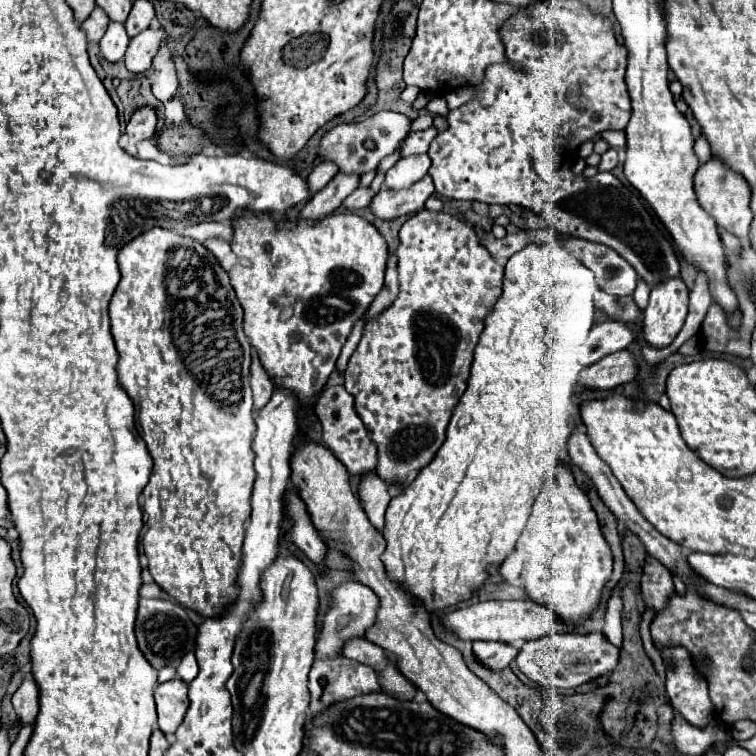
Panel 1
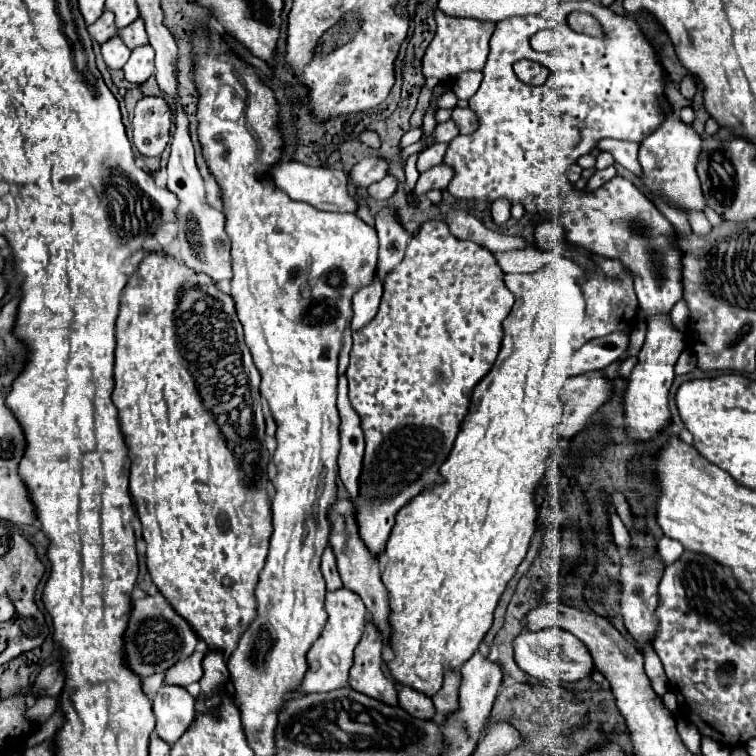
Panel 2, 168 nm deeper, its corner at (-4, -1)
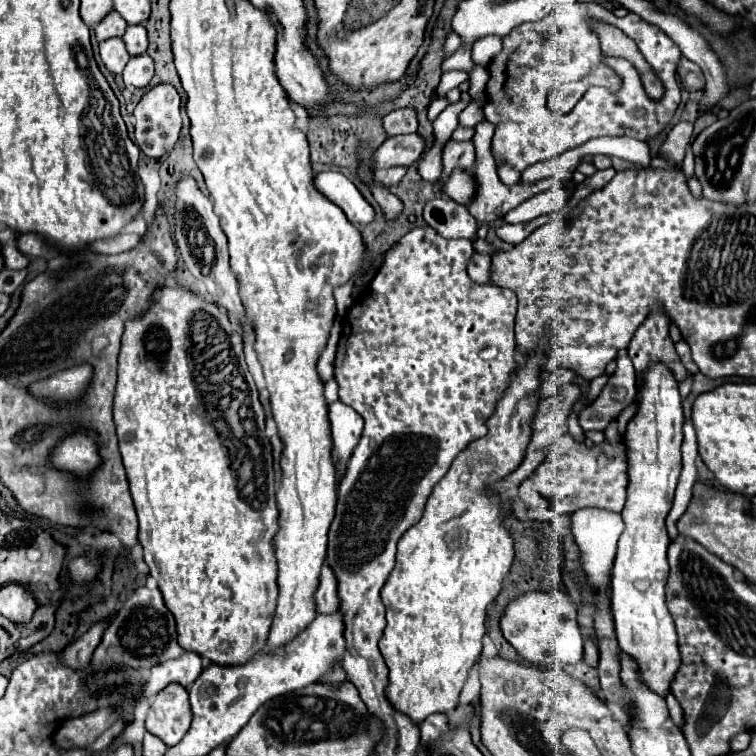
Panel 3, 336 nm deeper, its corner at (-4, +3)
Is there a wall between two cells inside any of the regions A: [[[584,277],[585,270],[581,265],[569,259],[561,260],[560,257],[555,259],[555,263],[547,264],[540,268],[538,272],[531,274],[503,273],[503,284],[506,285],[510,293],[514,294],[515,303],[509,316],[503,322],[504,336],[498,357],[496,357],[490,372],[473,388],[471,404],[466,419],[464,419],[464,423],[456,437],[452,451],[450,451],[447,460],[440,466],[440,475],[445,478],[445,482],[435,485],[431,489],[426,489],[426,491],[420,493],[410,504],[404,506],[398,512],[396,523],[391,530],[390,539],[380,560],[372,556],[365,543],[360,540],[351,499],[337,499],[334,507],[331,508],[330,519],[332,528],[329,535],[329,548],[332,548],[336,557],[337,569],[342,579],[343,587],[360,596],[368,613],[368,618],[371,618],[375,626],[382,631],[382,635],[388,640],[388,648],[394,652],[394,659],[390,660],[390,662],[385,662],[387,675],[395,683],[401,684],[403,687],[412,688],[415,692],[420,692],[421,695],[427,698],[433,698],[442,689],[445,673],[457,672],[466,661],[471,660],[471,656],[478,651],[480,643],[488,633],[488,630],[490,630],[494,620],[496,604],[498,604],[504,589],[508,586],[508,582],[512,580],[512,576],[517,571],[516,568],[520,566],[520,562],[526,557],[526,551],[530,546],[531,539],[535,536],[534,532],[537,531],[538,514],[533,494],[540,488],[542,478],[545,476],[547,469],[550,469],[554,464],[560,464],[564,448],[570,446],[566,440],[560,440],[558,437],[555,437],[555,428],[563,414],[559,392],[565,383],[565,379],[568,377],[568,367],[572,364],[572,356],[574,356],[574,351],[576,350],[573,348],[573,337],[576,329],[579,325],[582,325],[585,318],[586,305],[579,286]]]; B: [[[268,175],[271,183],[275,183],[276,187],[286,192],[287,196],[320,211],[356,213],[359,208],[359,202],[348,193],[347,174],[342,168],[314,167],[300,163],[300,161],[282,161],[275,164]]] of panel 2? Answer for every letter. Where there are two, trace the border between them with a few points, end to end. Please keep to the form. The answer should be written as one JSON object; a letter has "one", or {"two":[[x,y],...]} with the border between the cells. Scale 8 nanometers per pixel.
{"A":{"two":[[380,560],[380,579],[387,592],[389,606],[388,639]]},"B":"one"}

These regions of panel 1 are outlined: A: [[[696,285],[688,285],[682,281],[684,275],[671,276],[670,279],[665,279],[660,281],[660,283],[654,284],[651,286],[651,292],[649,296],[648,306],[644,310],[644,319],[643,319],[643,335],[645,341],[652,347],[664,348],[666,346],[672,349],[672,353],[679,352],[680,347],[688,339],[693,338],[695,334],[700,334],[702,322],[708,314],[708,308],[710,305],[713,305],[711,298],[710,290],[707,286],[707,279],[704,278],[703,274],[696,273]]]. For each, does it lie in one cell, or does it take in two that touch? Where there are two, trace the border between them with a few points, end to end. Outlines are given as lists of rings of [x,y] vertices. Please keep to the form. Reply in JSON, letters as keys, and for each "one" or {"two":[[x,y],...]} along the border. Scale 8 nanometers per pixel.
{"A":{"two":[[690,287],[686,318],[681,329],[666,345]]}}

